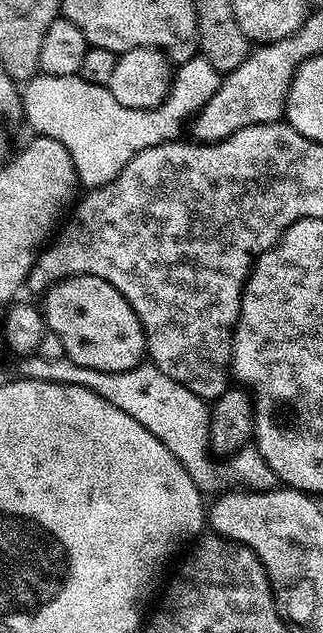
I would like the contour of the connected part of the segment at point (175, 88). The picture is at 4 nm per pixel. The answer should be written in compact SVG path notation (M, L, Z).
M195 56L177 67L170 83L170 91L166 93L166 99L153 110L137 110L136 108L124 108L116 96L112 96L110 89L104 86L97 86L81 76L48 76L39 73L37 76L25 83L22 90L22 113L25 125L34 129L35 135L51 138L64 148L68 148L68 156L72 156L72 164L78 173L78 181L83 187L93 188L103 186L111 182L121 170L144 148L152 148L161 142L172 142L179 137L178 134L187 129L188 123L195 114L216 96L220 88L223 75L218 73L205 58Z

